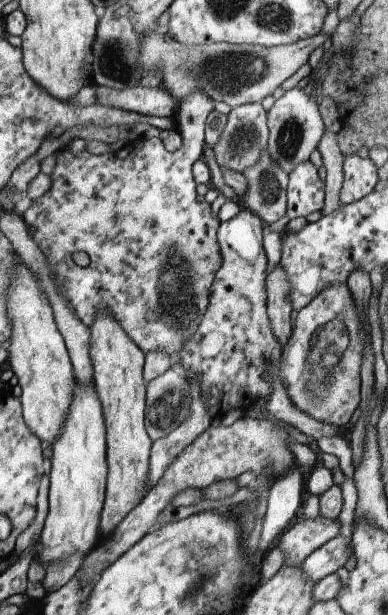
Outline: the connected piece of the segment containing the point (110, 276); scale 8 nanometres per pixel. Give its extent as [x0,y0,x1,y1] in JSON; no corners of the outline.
[22,90,222,360]

